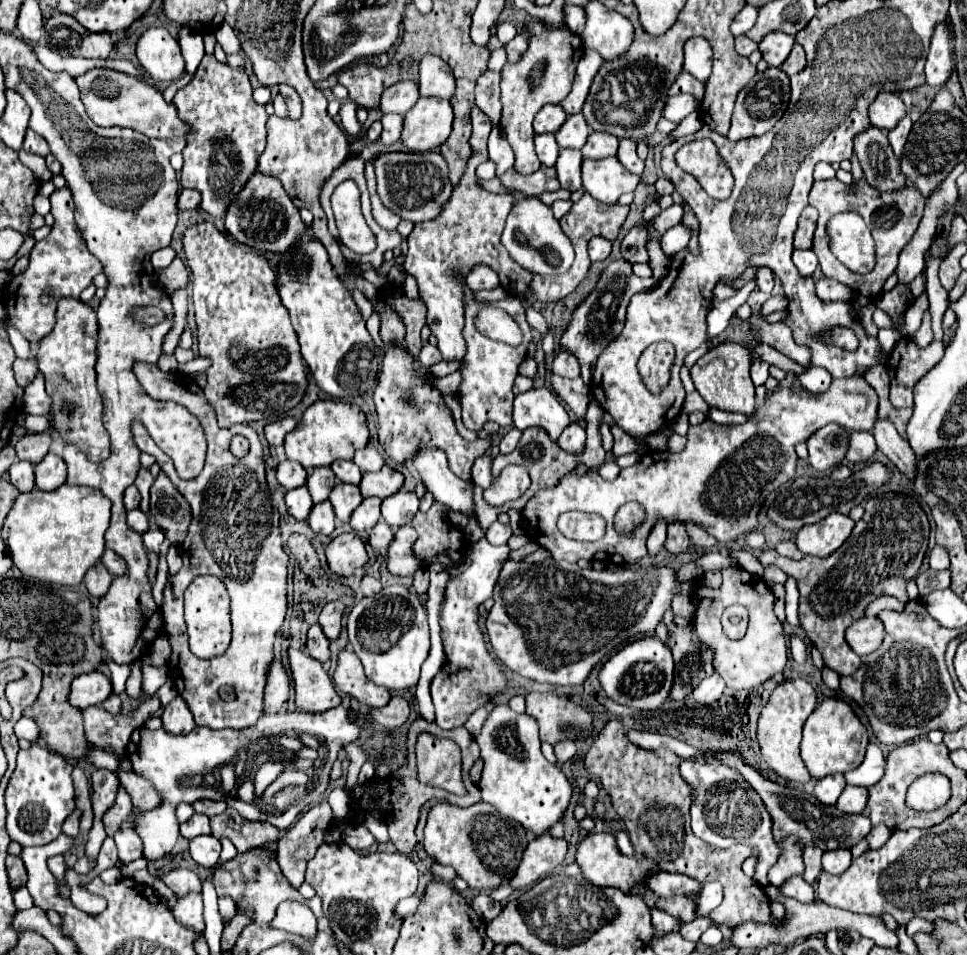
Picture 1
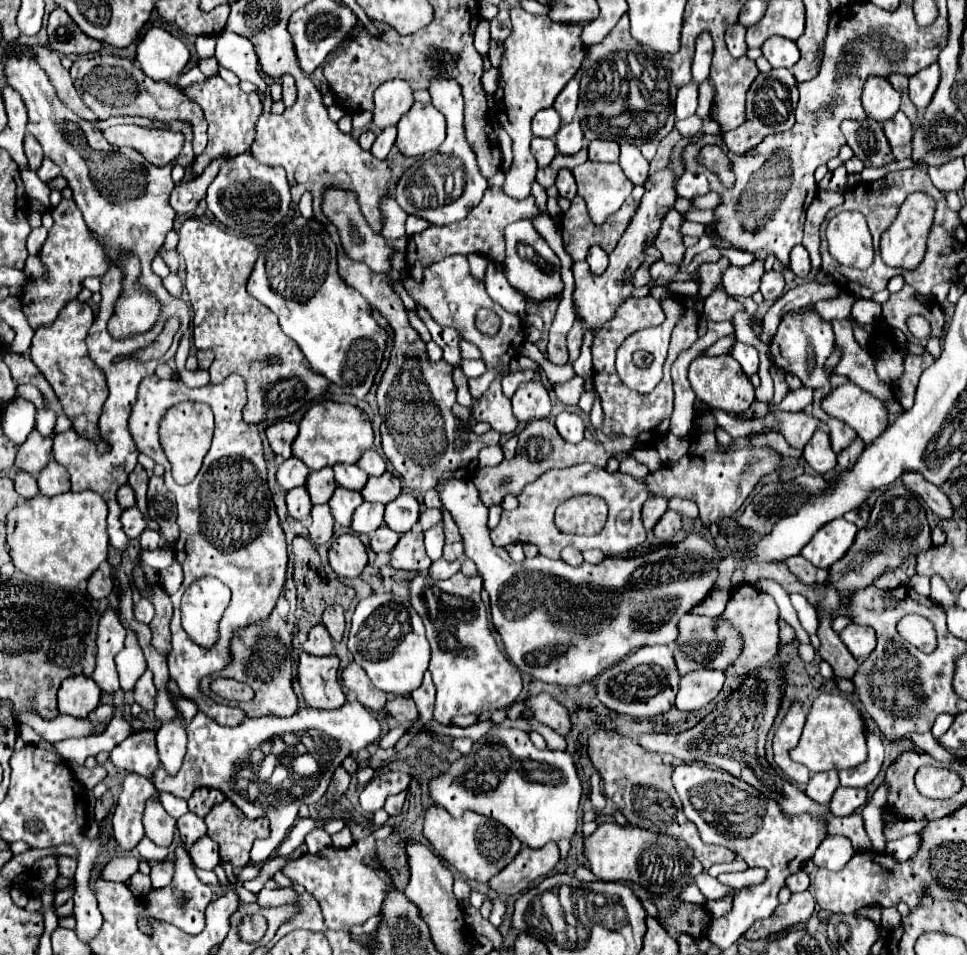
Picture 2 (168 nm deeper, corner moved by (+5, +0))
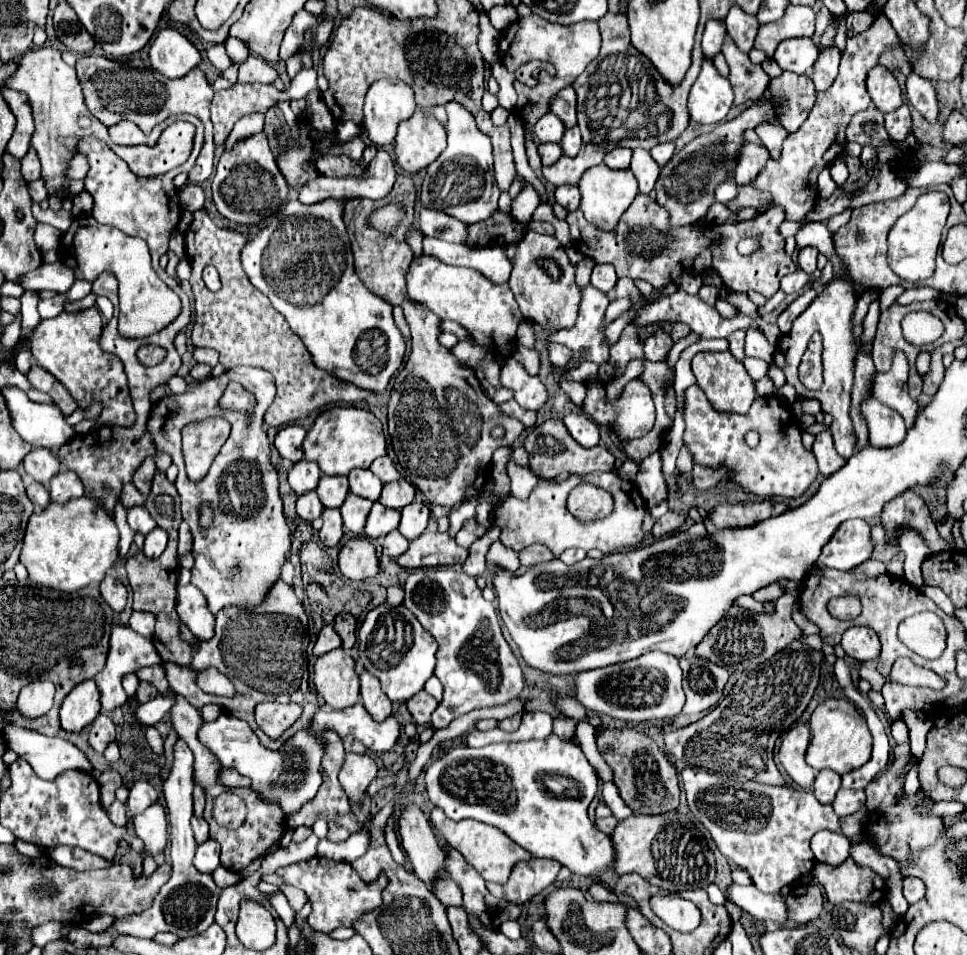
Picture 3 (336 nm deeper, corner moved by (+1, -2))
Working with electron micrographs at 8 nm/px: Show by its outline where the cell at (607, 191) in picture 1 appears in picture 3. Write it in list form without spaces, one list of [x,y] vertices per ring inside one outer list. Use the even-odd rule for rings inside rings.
[[[605,163],[591,167],[585,171],[579,183],[581,191],[581,211],[585,213],[585,219],[593,223],[601,231],[613,231],[617,227],[621,215],[627,211],[627,207],[633,203],[633,199],[639,195],[637,179],[631,173],[631,169],[609,169]]]

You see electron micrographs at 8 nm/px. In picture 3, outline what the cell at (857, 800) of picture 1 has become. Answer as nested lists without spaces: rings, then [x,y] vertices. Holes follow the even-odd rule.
[[[839,789],[837,797],[833,801],[833,809],[839,817],[847,817],[857,813],[865,805],[865,793],[863,791],[851,791],[851,789]]]

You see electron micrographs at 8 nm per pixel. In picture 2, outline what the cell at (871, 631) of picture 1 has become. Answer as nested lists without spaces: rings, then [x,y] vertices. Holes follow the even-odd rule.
[[[851,623],[839,633],[839,637],[857,661],[865,661],[875,649],[875,631],[871,627]]]

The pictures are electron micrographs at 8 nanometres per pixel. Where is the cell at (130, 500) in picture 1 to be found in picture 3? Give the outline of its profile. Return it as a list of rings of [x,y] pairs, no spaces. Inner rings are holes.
[[[127,483],[127,485],[123,485],[123,491],[121,491],[121,505],[125,507],[125,509],[131,509],[131,507],[135,507],[135,505],[143,505],[145,503],[145,497],[131,485],[131,483]]]

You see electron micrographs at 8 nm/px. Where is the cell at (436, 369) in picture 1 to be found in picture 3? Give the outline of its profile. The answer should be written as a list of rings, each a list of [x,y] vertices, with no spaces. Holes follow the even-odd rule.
[[[507,359],[501,367],[501,385],[515,391],[515,401],[529,411],[539,411],[547,403],[547,389],[539,381],[539,377],[529,375],[521,363],[515,359]]]

